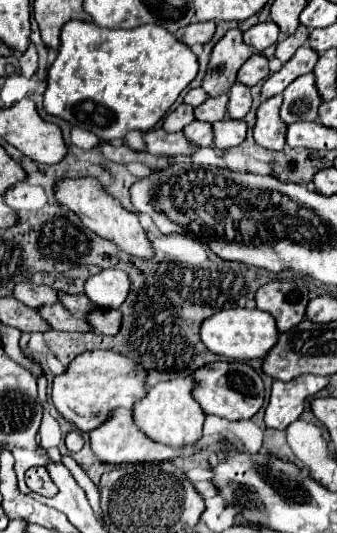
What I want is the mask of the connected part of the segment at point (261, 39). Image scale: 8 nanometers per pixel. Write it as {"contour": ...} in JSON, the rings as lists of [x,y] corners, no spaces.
{"contour":[[[266,21],[266,23],[254,25],[246,31],[244,43],[254,47],[254,51],[264,51],[266,47],[270,47],[278,41],[278,35],[280,35],[280,27],[274,21]]]}

